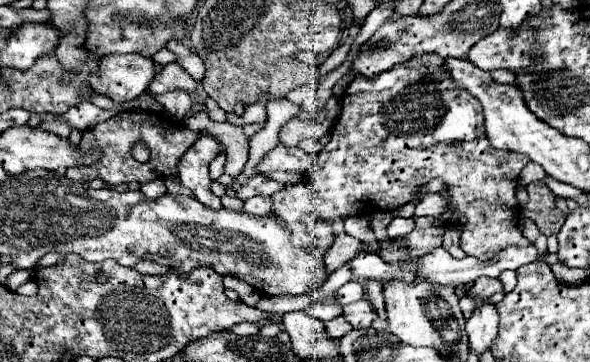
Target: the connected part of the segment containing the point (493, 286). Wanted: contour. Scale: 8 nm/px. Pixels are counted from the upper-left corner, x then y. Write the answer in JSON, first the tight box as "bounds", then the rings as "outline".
{"bounds":[467,277,503,297],"outline":[[[481,277],[477,279],[469,289],[467,289],[467,295],[469,297],[491,297],[493,293],[501,291],[503,285],[499,279],[489,279],[489,277]]]}

